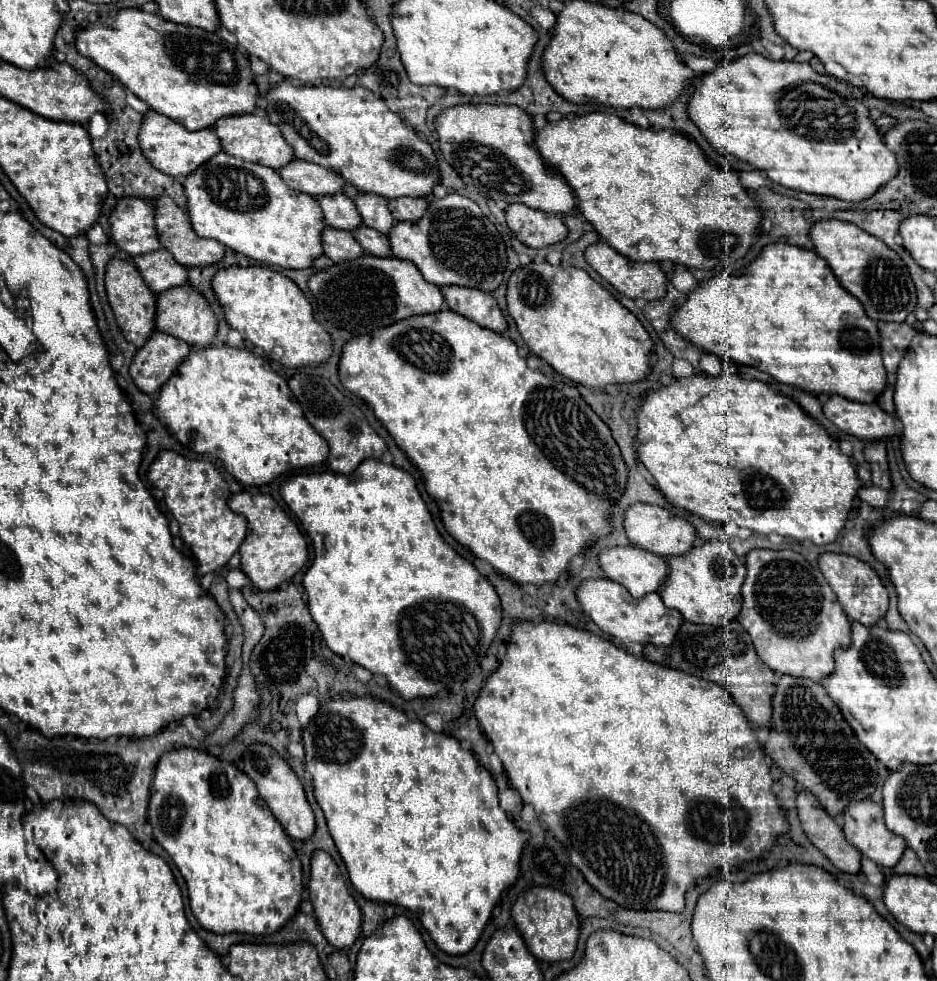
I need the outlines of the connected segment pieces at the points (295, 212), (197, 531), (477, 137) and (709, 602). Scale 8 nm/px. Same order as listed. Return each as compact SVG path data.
M218 152L184 178L188 216L202 238L214 238L254 262L280 268L308 268L322 254L322 210L308 194L288 188L280 174L242 158Z
M164 450L150 464L146 478L154 488L164 492L166 508L178 522L180 536L196 560L196 574L204 576L224 568L246 536L246 520L228 508L226 500L230 488L216 466L206 460L188 460L176 452Z
M462 104L452 106L440 112L434 120L436 132L438 132L438 146L442 156L446 158L452 168L464 176L464 164L466 164L466 178L464 184L482 192L486 198L492 198L496 202L504 204L524 204L534 210L542 212L554 212L554 214L566 214L576 210L576 198L562 174L558 174L554 168L546 166L544 160L538 156L534 148L534 126L528 112L524 112L518 106L498 106L498 104Z
M706 540L686 552L686 556L668 558L668 578L660 584L658 594L668 608L678 610L688 622L724 626L736 620L742 608L740 586L744 582L744 576L744 562L722 540Z

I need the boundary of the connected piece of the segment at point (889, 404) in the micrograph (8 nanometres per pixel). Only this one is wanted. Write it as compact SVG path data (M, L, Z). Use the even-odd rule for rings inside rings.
M890 386L878 396L876 404L878 404L882 410L888 410L890 414L894 414L894 402L892 402L892 388L890 388Z

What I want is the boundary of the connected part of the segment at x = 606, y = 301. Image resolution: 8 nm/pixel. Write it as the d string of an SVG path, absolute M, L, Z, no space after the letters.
M530 262L526 266L520 266L512 272L506 284L506 302L522 340L558 374L592 388L620 382L638 382L646 378L650 370L648 356L652 352L652 340L648 332L628 308L624 308L604 286L592 280L584 270L572 266L552 266L548 262Z

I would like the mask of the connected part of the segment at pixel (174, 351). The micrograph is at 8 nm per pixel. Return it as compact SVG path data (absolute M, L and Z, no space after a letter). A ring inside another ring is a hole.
M154 332L146 344L136 352L130 364L130 378L146 392L158 392L158 388L176 372L178 364L188 356L190 346L170 334Z

